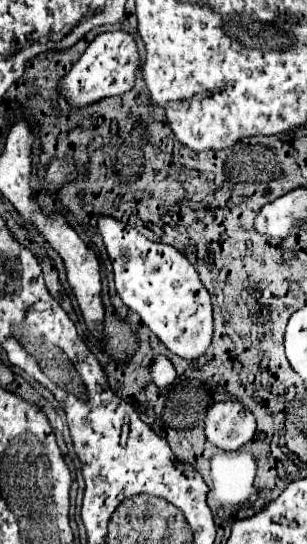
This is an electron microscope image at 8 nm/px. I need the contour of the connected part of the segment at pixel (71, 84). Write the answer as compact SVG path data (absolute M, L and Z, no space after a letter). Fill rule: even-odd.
M113 30L113 32L103 32L99 34L81 60L71 68L67 78L59 84L61 94L67 98L69 108L77 110L81 106L93 104L105 96L117 96L117 94L127 94L135 86L135 72L141 66L141 56L135 44L135 38L125 32L125 30Z

